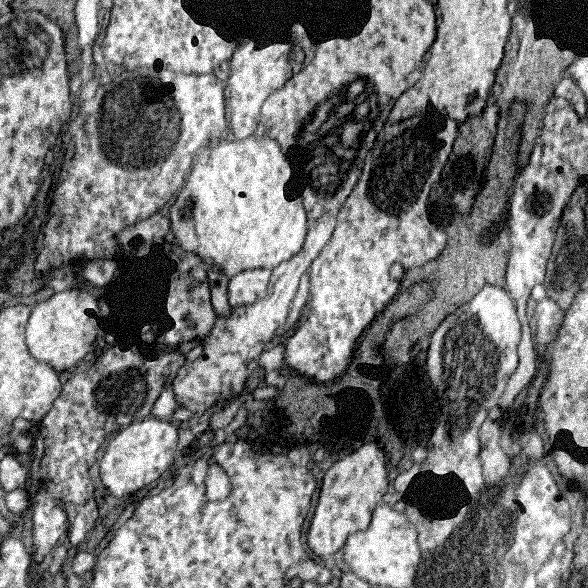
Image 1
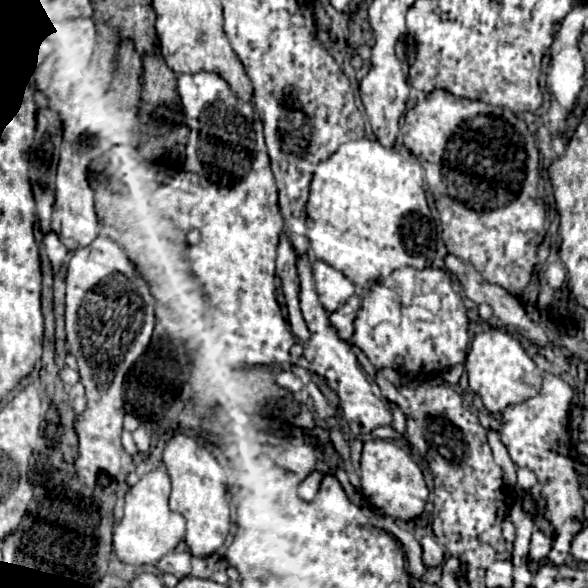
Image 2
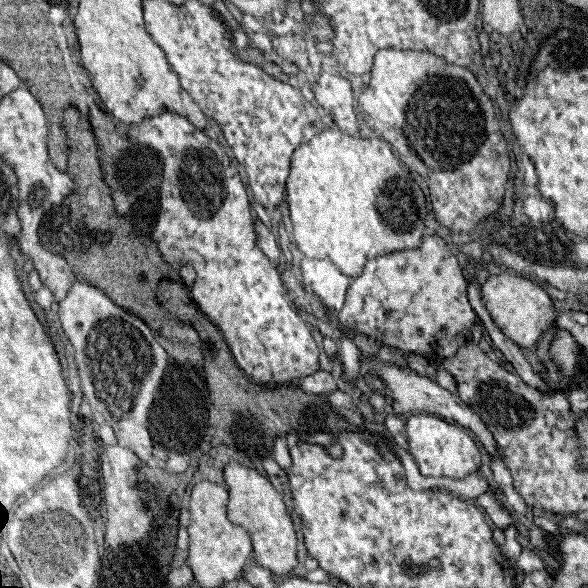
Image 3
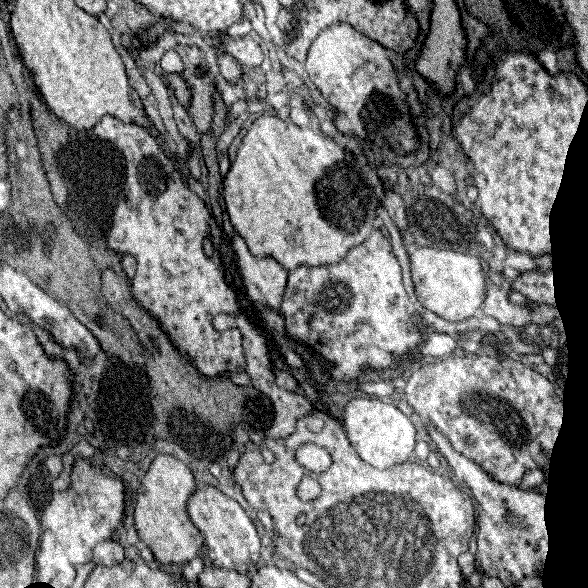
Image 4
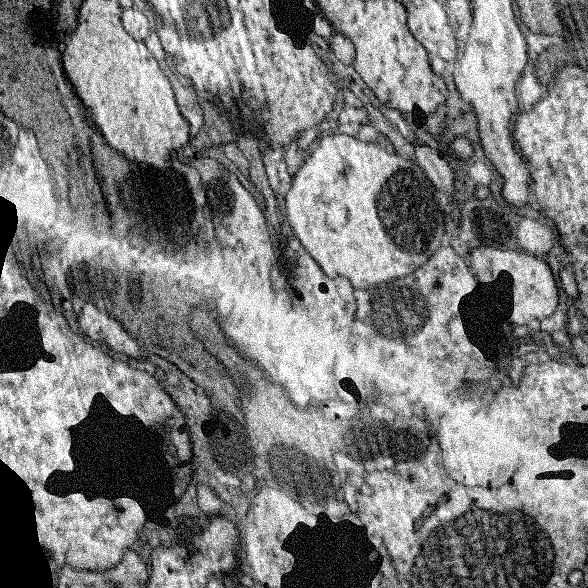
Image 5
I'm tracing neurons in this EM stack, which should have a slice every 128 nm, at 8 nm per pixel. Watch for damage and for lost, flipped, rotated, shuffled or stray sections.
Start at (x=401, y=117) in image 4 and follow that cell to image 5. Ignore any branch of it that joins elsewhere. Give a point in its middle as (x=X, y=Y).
(x=396, y=66)

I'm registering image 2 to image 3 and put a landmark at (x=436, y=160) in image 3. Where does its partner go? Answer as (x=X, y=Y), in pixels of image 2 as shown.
(x=464, y=196)

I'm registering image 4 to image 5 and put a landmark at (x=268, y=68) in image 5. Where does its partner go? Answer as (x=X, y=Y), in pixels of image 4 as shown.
(x=213, y=44)

